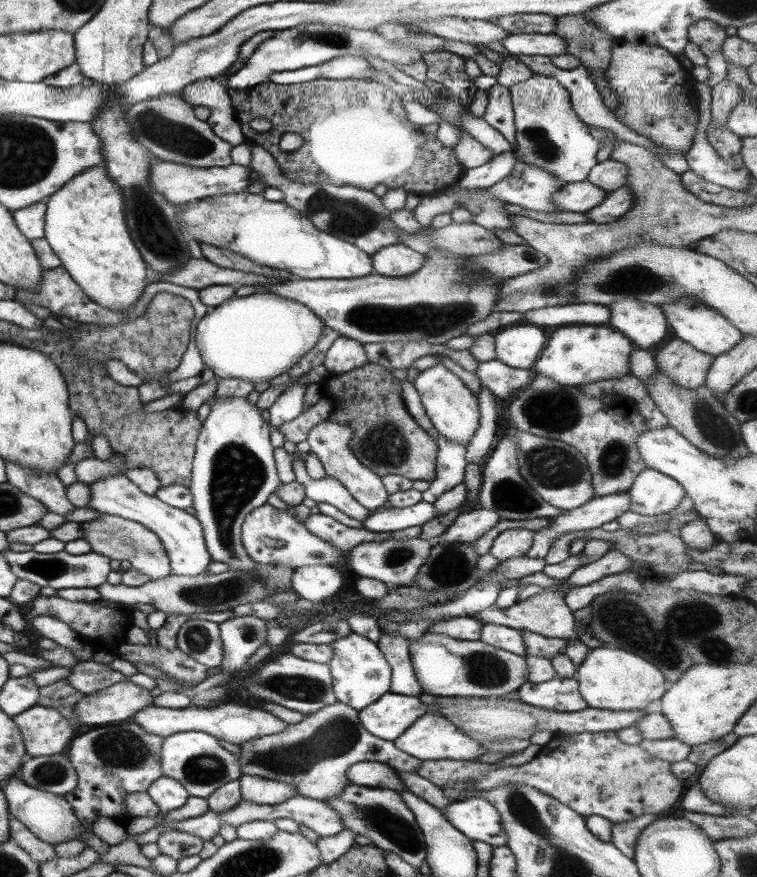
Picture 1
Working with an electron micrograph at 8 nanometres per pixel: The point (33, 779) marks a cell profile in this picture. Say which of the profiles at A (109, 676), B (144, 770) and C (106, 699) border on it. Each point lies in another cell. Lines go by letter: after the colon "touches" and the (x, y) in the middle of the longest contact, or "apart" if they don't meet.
A: apart
B: touches (75, 774)
C: apart

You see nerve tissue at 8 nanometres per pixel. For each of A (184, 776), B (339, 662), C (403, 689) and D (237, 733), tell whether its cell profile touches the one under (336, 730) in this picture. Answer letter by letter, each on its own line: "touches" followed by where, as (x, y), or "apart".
A: touches (238, 765)
B: touches (347, 705)
C: apart
D: touches (264, 735)

